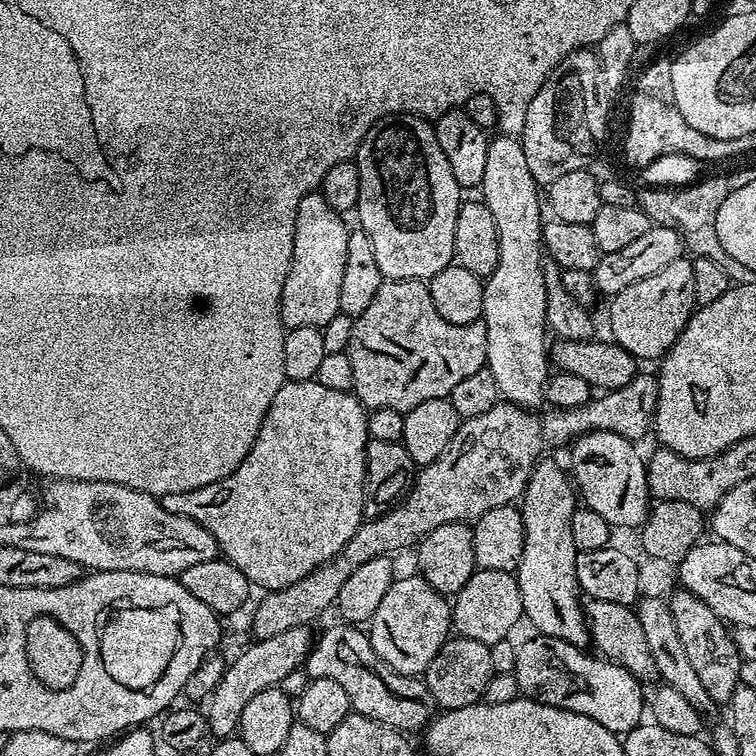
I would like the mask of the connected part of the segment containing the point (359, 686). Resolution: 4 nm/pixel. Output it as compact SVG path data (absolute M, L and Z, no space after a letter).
M347 622L337 623L333 628L326 629L321 636L319 633L315 637L302 665L309 677L313 680L331 678L338 682L338 686L342 686L342 690L346 690L350 697L352 711L358 714L372 716L378 722L388 724L405 734L427 729L438 705L423 679L398 674L398 670L386 666L386 662L382 662L382 658L378 658L373 650L367 631Z

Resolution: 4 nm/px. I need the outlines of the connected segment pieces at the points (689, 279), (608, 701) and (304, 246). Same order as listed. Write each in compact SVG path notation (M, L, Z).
M681 258L670 263L668 266L658 270L656 274L642 278L641 281L634 282L633 285L626 286L620 293L613 295L608 308L608 328L612 331L611 339L615 344L626 351L629 351L637 361L644 360L659 361L666 353L672 349L674 342L679 338L681 330L686 326L686 322L691 318L694 309L697 307L694 298L694 270L692 260Z
M532 634L516 649L515 674L521 693L546 706L586 714L586 718L594 718L594 722L617 734L634 730L646 716L645 685L622 666L584 651L588 650L579 644L562 642L562 638Z
M318 190L298 202L292 261L280 299L280 317L285 329L310 326L323 330L330 318L341 315L338 297L342 290L342 273L346 271L346 242L350 231L344 220Z

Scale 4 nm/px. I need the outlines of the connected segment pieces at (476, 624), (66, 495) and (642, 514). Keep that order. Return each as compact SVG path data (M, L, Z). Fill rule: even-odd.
M481 568L473 572L470 582L458 590L451 601L452 626L459 635L474 638L474 642L482 642L491 646L499 640L507 640L513 634L516 623L521 623L524 615L522 594L515 575L502 570L486 570Z
M52 480L48 488L48 505L41 507L36 517L29 524L19 524L12 528L6 535L7 543L18 546L22 550L34 550L37 554L54 554L54 558L70 558L70 562L78 562L86 570L93 572L145 572L155 576L179 577L182 570L190 570L190 566L198 566L198 562L210 562L220 556L220 547L216 545L214 534L206 530L198 522L194 522L189 516L170 514L160 505L159 499L145 492L139 492L133 488L127 488L114 482L94 482L93 480Z
M588 432L577 437L570 444L572 468L570 476L578 489L583 507L602 514L613 529L639 529L646 522L654 503L648 488L648 465L645 457L640 457L637 445L621 434L608 432Z

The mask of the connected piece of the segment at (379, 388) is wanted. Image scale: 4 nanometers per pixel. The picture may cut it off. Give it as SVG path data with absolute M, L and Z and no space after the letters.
M385 280L370 306L353 319L347 353L354 369L352 392L365 409L389 408L407 414L414 406L430 402L430 398L451 397L458 382L487 365L486 326L483 319L469 324L446 322L434 310L434 298L430 298L430 290L423 280Z

